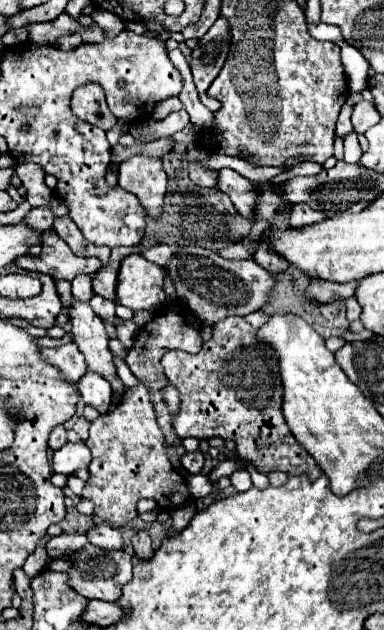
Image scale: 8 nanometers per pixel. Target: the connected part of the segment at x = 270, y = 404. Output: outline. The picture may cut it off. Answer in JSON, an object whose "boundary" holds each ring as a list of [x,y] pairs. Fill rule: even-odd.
{"boundary":[[[227,317],[213,325],[213,337],[203,343],[203,349],[195,355],[187,351],[167,351],[161,359],[163,371],[167,379],[179,389],[181,393],[181,411],[175,417],[175,433],[179,437],[221,437],[233,439],[237,443],[237,455],[241,459],[251,461],[261,473],[269,473],[271,469],[285,471],[289,475],[307,473],[311,479],[321,475],[319,465],[311,457],[309,451],[301,447],[295,435],[289,431],[283,413],[281,413],[281,377],[275,353],[267,343],[255,337],[255,329],[243,317]]]}

